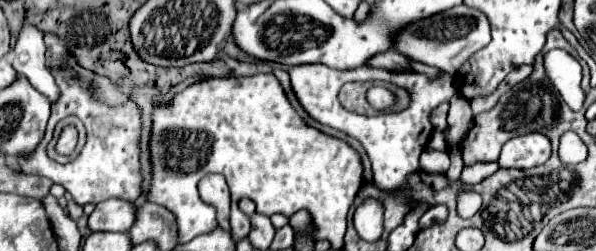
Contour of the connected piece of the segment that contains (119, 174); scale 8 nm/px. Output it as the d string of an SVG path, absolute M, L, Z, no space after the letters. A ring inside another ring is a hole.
M45 35L45 43L47 43L47 67L51 69L61 89L61 99L51 107L51 119L45 137L35 149L35 153L29 159L19 159L23 173L41 175L51 179L53 183L63 185L65 191L69 191L75 203L79 205L101 203L113 197L135 201L141 195L141 173L139 173L141 113L137 105L127 95L121 93L121 87L117 87L117 83L79 67L75 57L69 55L63 39L55 35ZM69 115L75 115L83 121L87 129L87 143L75 161L61 164L49 159L47 143L53 137L55 125Z

